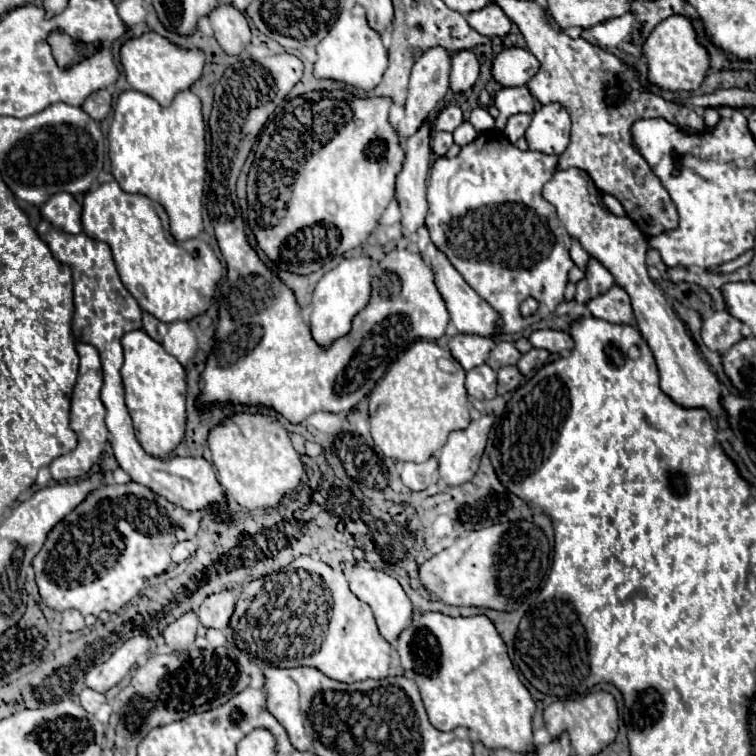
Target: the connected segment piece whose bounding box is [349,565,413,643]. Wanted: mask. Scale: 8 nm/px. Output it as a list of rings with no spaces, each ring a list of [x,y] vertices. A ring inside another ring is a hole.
[[[355,565],[355,569],[351,571],[349,587],[351,587],[351,591],[353,591],[361,601],[365,601],[365,603],[373,609],[373,615],[375,615],[375,621],[377,621],[377,627],[379,627],[383,639],[389,641],[389,643],[397,641],[399,633],[409,625],[411,613],[413,613],[411,601],[409,601],[409,597],[405,595],[405,591],[401,589],[399,581],[393,579],[393,577],[389,577],[389,575],[383,573],[383,571],[375,571],[375,569],[367,569],[367,567]]]

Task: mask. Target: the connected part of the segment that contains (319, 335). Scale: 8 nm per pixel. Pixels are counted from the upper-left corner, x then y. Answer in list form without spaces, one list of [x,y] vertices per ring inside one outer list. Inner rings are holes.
[[[355,257],[343,259],[333,271],[325,273],[313,291],[311,313],[309,313],[309,329],[319,347],[329,347],[339,337],[351,331],[353,317],[369,303],[371,293],[371,275],[369,275],[371,259],[369,257]]]

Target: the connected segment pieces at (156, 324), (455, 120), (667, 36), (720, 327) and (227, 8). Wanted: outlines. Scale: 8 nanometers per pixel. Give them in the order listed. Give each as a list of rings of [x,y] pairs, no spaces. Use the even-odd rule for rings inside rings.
[[[143,311],[143,329],[147,331],[147,335],[151,337],[151,339],[155,339],[155,341],[163,341],[163,337],[165,337],[165,333],[167,333],[167,323],[163,323],[163,321],[159,321],[159,319],[155,319],[151,313],[147,313],[147,311]]]
[[[449,105],[439,113],[435,121],[435,131],[455,131],[461,123],[463,123],[461,109],[457,105]]]
[[[671,15],[661,21],[645,39],[643,55],[647,57],[647,79],[649,83],[667,91],[697,91],[709,71],[707,49],[699,45],[691,21],[683,15]]]
[[[715,311],[703,321],[701,339],[711,351],[727,353],[727,349],[741,339],[741,327],[743,323],[727,311]]]
[[[219,5],[211,15],[215,39],[227,55],[239,55],[251,43],[251,29],[241,11],[231,5]]]

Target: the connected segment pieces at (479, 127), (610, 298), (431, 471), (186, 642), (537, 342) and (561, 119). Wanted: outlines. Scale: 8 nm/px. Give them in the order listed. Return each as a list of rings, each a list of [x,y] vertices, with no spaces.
[[[473,109],[469,123],[475,127],[477,133],[485,133],[487,129],[493,129],[493,117],[485,109]]]
[[[613,285],[607,293],[591,299],[587,307],[597,319],[617,323],[617,325],[637,325],[629,303],[629,295],[617,285]]]
[[[431,457],[425,463],[403,463],[401,465],[401,481],[411,491],[423,491],[431,483],[435,483],[437,477],[437,459]]]
[[[185,613],[181,619],[177,619],[175,623],[171,623],[165,631],[163,631],[163,639],[165,643],[177,651],[183,653],[191,647],[191,643],[195,641],[195,633],[199,627],[199,617],[195,613]]]
[[[541,329],[535,331],[529,337],[531,345],[537,349],[547,349],[549,353],[563,353],[563,351],[571,351],[573,349],[573,339],[569,333],[565,331],[557,331],[557,329]]]
[[[559,103],[543,105],[533,113],[533,121],[525,131],[529,149],[541,151],[547,155],[561,155],[569,145],[571,121],[569,113]]]

